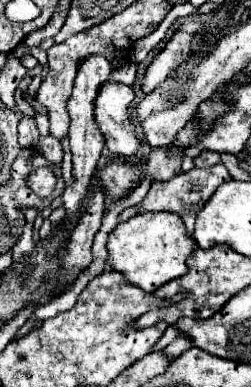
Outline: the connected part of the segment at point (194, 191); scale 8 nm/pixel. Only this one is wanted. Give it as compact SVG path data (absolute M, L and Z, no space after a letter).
M219 163L209 168L193 168L189 172L181 172L181 174L173 176L169 182L153 180L149 194L137 206L135 214L141 214L141 212L161 212L161 210L175 212L175 214L179 214L183 218L187 234L193 236L193 224L195 224L195 218L197 218L197 212L205 206L205 202L211 198L211 194L217 190L217 186L231 179L227 168L222 163Z

